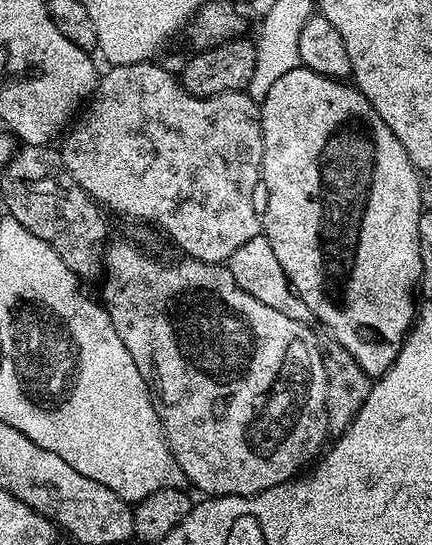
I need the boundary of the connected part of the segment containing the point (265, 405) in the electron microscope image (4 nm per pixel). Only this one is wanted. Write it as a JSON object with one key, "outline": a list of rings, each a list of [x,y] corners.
{"outline":[[[111,243],[104,253],[100,300],[112,326],[116,326],[116,334],[120,334],[120,342],[128,346],[128,354],[132,354],[136,370],[140,370],[144,382],[150,387],[150,397],[154,399],[154,413],[158,416],[159,425],[166,432],[167,449],[174,455],[174,463],[181,470],[183,477],[187,481],[191,480],[207,497],[255,496],[257,492],[263,492],[286,480],[294,479],[323,451],[327,443],[326,436],[328,437],[330,427],[326,413],[326,371],[318,349],[318,341],[315,333],[313,331],[310,333],[312,330],[310,324],[301,324],[293,318],[287,318],[277,310],[264,306],[264,302],[252,298],[252,294],[240,290],[240,286],[236,286],[236,278],[232,278],[226,264],[180,259],[182,260],[176,261],[175,264],[161,264],[160,261],[153,260],[148,253],[141,252],[134,244]]]}

